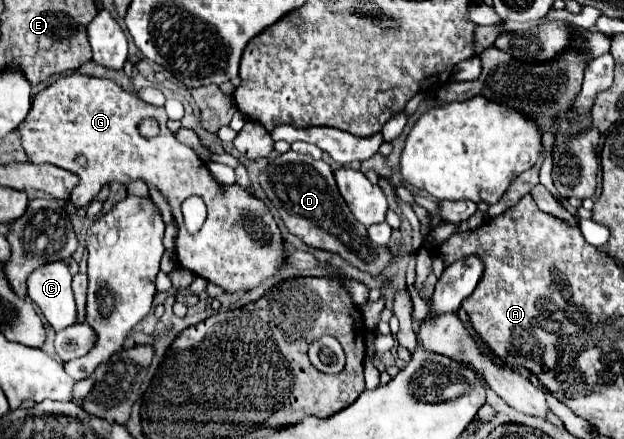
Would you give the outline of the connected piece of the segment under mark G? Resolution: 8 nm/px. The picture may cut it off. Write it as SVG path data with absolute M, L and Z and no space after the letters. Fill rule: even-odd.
M72 73L60 77L34 97L28 117L22 121L18 131L22 137L22 147L32 163L52 163L80 177L70 195L70 201L76 207L86 207L98 195L104 183L110 185L116 181L118 185L126 187L132 181L142 179L148 187L156 187L166 197L178 225L176 263L182 269L192 271L196 277L222 287L226 293L252 291L262 281L280 273L288 257L286 243L272 213L248 189L236 183L218 183L204 161L198 159L194 149L176 141L174 133L166 127L166 121L168 119L162 107L140 101L114 81ZM144 117L158 119L158 137L140 137L136 125ZM76 155L84 155L88 159L86 169L78 167L74 161ZM192 195L202 197L208 207L208 217L196 235L184 233L180 213L182 201Z

